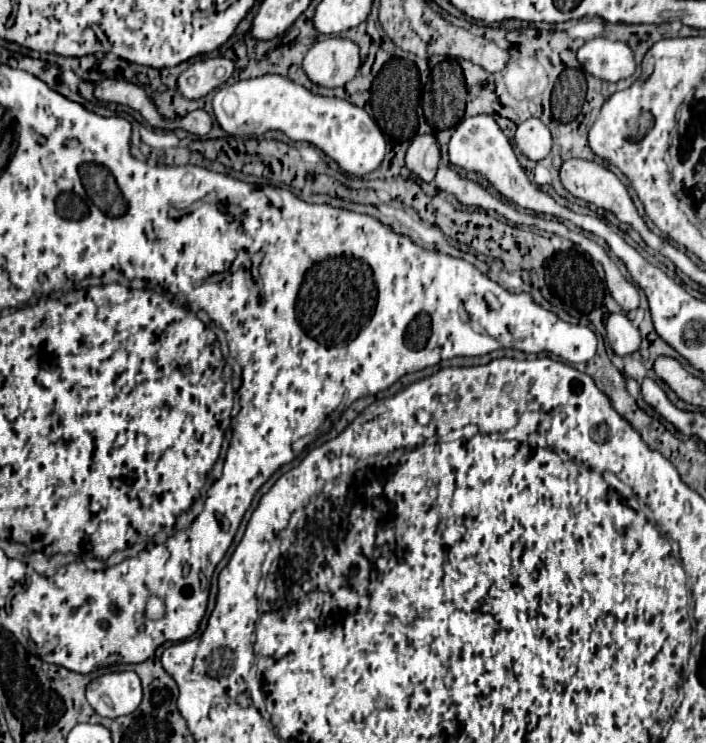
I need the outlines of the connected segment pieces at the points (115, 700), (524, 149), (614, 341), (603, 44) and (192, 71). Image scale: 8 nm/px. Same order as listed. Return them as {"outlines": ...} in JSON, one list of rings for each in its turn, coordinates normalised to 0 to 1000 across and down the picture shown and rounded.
{"outlines":[[[[188,903],[143,908],[126,919],[123,943],[143,965],[183,962],[200,946],[197,911]]],[[[752,157],[732,171],[729,195],[749,217],[766,217],[780,203],[780,179],[761,157]]],[[[868,421],[860,429],[860,459],[871,478],[888,480],[905,470],[908,451],[885,421]]],[[[857,50],[831,55],[817,69],[817,82],[829,98],[865,112],[888,106],[899,98],[899,77],[894,74],[888,58],[863,55]]],[[[296,77],[268,87],[251,106],[251,122],[262,133],[285,133],[322,112],[330,101],[330,85],[319,77]]]]}

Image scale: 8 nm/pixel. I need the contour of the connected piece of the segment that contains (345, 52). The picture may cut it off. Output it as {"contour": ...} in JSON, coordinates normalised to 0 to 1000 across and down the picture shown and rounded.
{"contour":[[[475,50],[449,55],[429,79],[438,109],[463,120],[486,117],[503,104],[508,87],[508,63],[494,52]]]}

